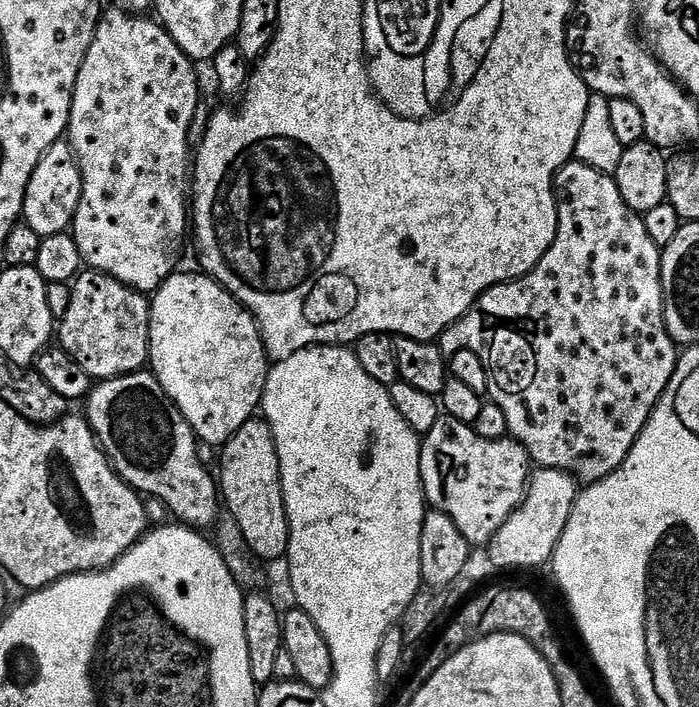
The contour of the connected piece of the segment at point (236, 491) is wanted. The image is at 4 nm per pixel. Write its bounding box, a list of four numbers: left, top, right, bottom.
[218,418,288,560]

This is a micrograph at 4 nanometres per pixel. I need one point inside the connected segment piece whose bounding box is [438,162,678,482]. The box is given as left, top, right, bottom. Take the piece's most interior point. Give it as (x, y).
(578, 354)

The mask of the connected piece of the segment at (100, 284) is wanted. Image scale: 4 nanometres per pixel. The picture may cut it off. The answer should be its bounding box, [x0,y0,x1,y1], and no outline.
[58,271,150,378]

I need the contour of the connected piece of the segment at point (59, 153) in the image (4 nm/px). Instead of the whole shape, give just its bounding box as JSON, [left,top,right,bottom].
[23,138,80,237]

